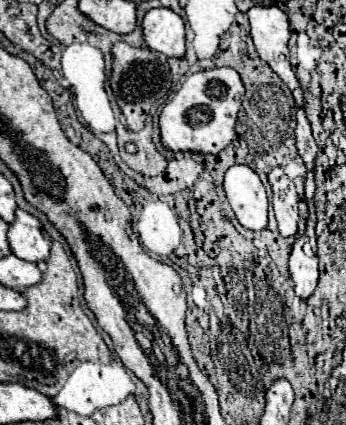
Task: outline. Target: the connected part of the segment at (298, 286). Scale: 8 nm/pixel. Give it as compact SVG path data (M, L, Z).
M310 217L310 223L306 225L306 235L294 243L290 253L290 275L294 281L294 291L300 299L308 299L318 283L314 219L316 217Z

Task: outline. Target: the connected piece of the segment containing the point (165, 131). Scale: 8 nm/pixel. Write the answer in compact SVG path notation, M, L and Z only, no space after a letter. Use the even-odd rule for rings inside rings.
M232 67L206 69L192 73L160 113L162 143L170 151L194 151L218 155L226 145L236 139L236 117L240 101L244 97L244 85L240 75Z

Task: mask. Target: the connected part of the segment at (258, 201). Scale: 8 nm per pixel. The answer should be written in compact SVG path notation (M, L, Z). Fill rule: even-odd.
M232 165L224 177L224 191L242 227L262 231L268 225L268 197L260 177L248 165Z

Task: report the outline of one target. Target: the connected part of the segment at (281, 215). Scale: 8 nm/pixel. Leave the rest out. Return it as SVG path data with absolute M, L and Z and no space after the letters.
M274 167L268 175L270 187L272 187L272 209L278 221L278 231L282 237L296 235L296 223L298 223L298 193L294 189L294 183L286 177L286 173L280 167Z

